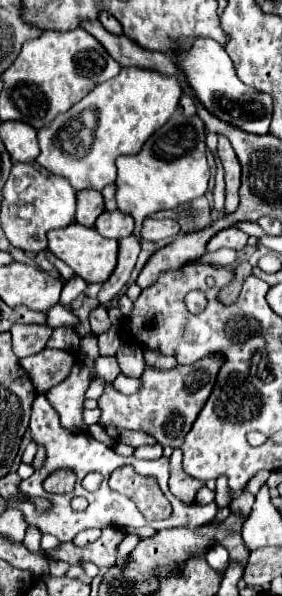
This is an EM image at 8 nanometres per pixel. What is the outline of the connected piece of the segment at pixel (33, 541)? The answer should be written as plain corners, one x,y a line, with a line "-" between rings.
29,529
27,535
25,535
25,545
27,545
31,551
41,551
41,553
45,553
45,551
41,549
39,541
41,541
41,531
39,531
39,529

